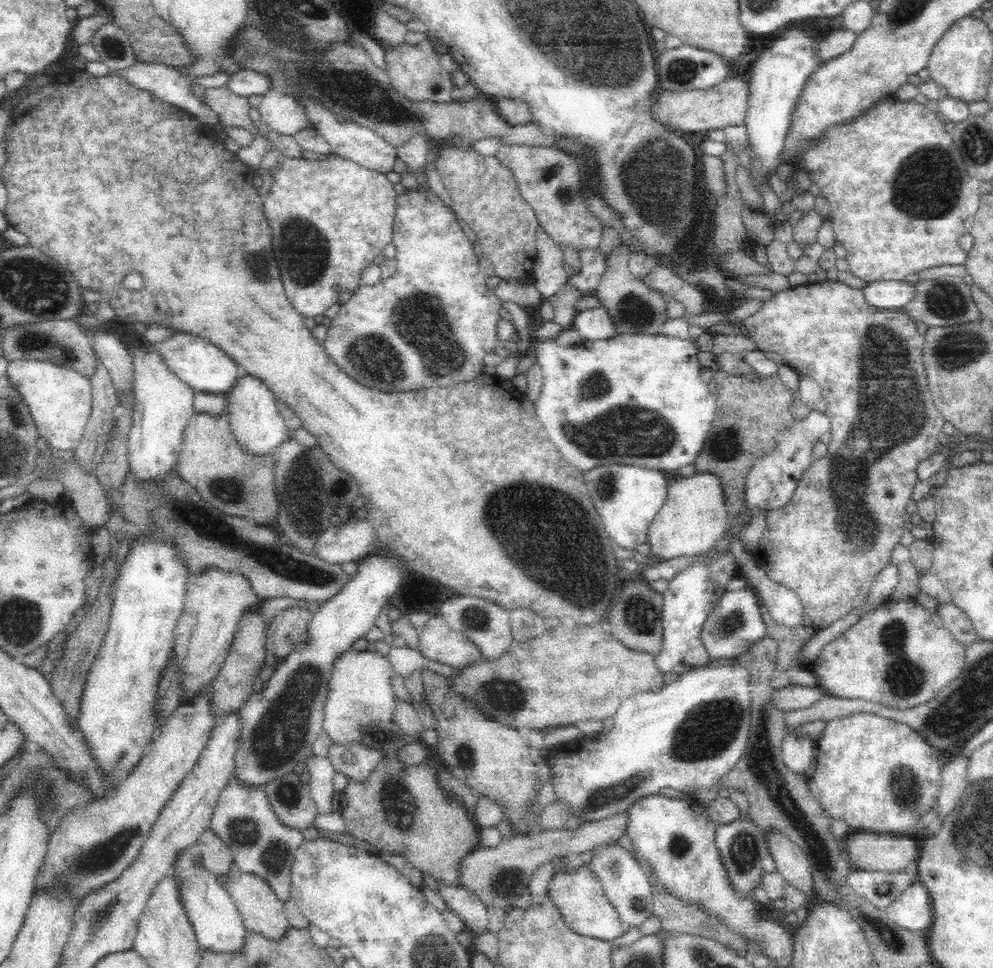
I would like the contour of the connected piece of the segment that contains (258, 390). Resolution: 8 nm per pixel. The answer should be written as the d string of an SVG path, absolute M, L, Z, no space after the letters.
M240 374L236 382L225 392L227 419L233 438L241 451L253 458L271 456L274 448L289 439L289 428L274 404L274 395L253 376Z

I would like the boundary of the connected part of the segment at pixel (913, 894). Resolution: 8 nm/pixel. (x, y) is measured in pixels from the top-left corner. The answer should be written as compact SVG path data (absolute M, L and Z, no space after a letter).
M923 886L908 888L898 900L894 900L887 909L887 917L900 928L916 932L929 931L934 924L933 902L929 898L928 889Z

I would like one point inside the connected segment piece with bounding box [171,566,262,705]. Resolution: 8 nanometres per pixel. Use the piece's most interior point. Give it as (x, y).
(215, 600)

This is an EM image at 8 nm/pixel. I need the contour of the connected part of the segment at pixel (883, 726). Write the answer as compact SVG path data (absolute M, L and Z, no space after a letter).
M860 711L828 721L824 734L816 739L814 754L809 765L804 774L807 778L808 785L810 785L810 789L812 789L812 794L818 798L819 803L822 803L828 811L832 811L834 815L846 819L848 824L852 826L853 831L905 833L918 822L919 818L926 811L930 811L937 803L939 790L941 789L941 772L944 762L940 760L938 748L931 746L930 743L928 743L916 729L908 725L908 723L898 720L896 717L882 716L880 713L874 711Z

